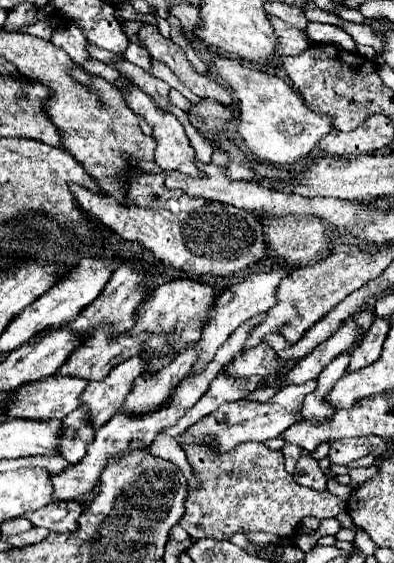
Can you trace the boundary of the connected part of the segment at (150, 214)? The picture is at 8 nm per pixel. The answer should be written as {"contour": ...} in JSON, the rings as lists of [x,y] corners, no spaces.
{"contour":[[[136,173],[130,179],[128,205],[116,203],[112,195],[96,195],[78,185],[72,185],[72,193],[86,213],[98,217],[100,223],[116,231],[122,239],[140,243],[160,263],[176,271],[200,277],[232,277],[270,255],[266,233],[256,213],[220,201],[192,199],[180,189],[170,191],[164,185],[164,175]]]}

